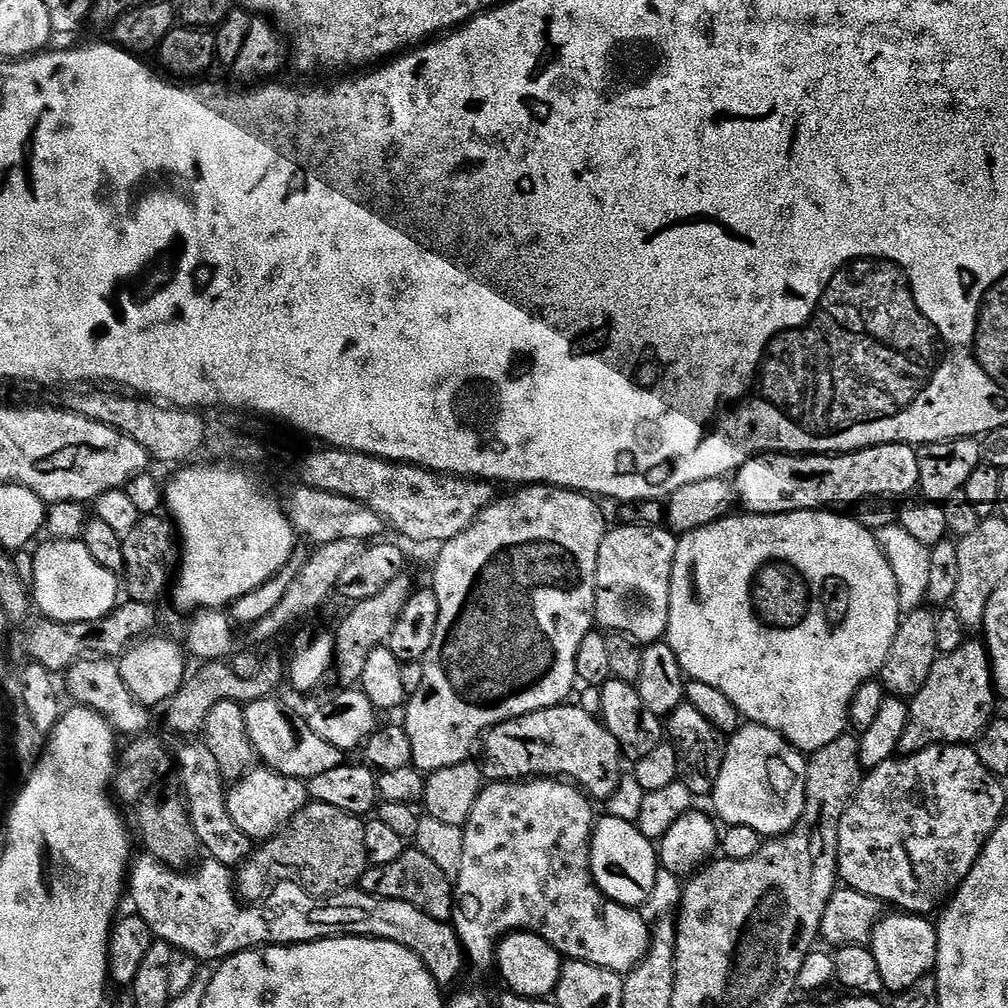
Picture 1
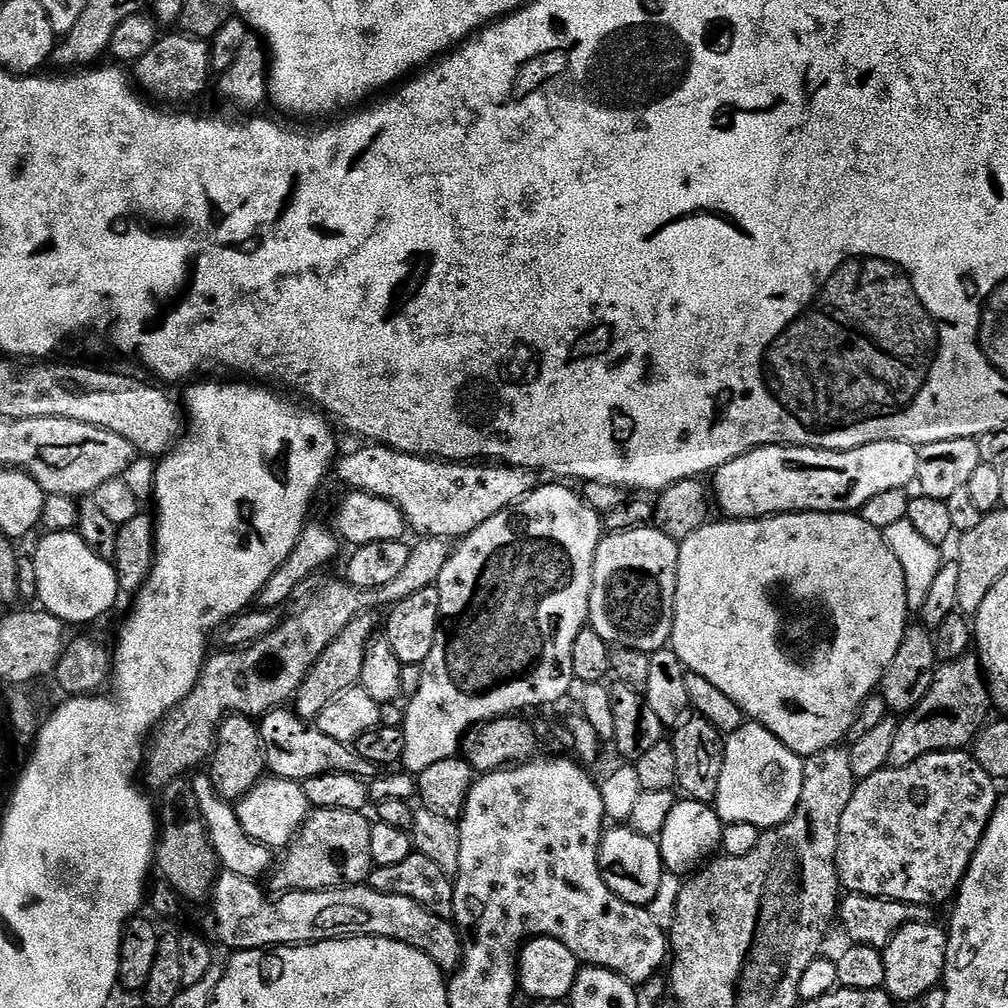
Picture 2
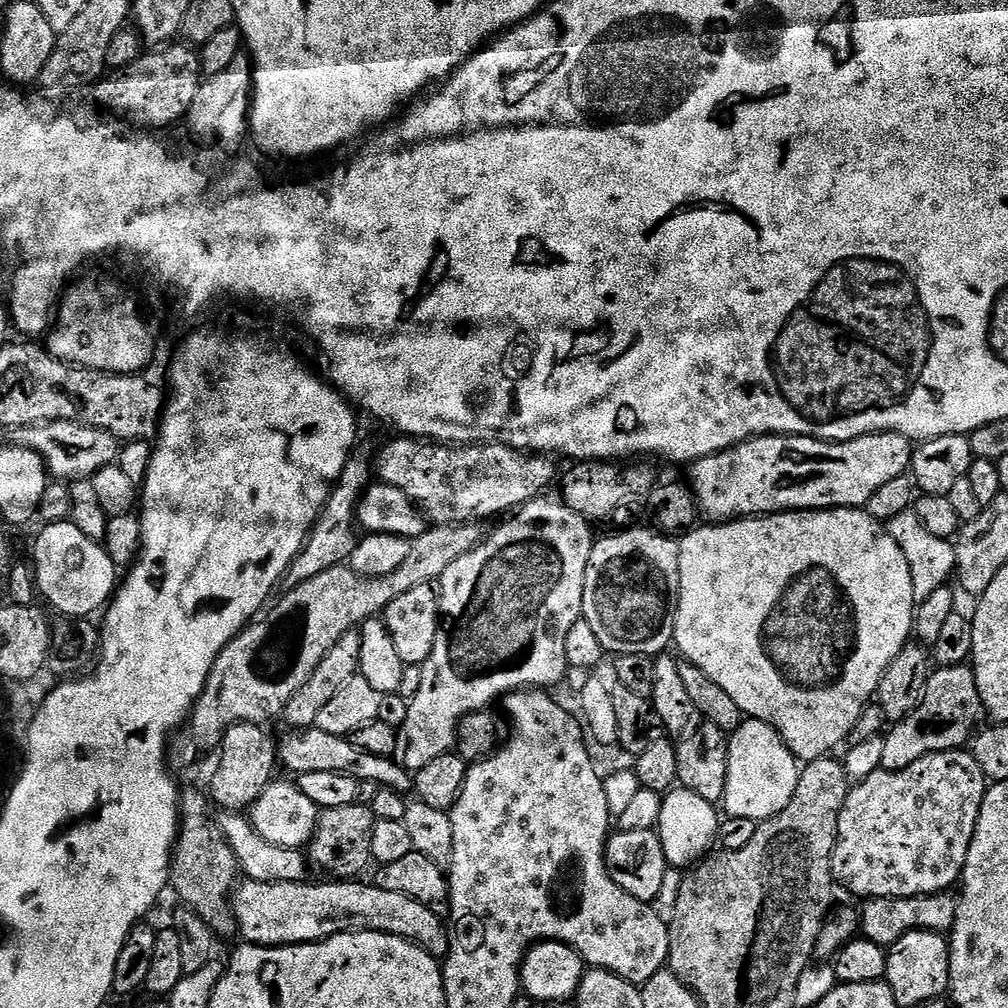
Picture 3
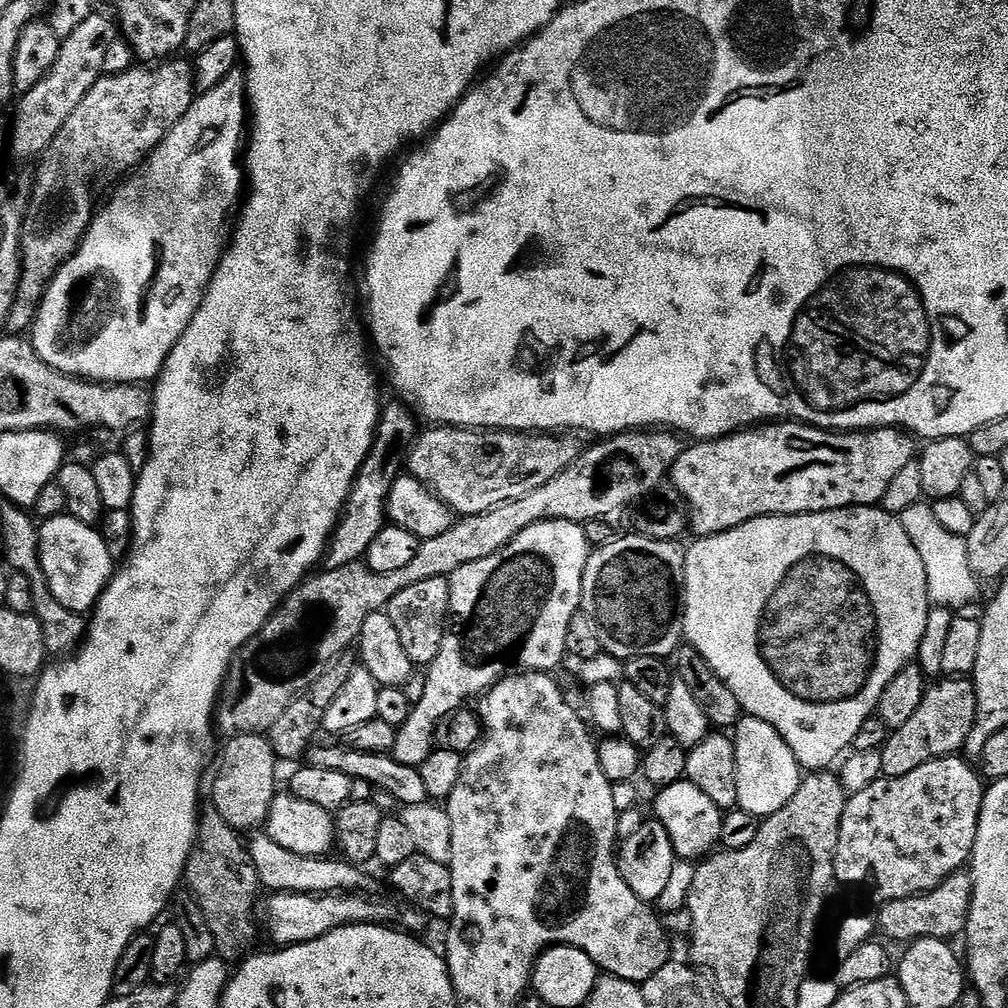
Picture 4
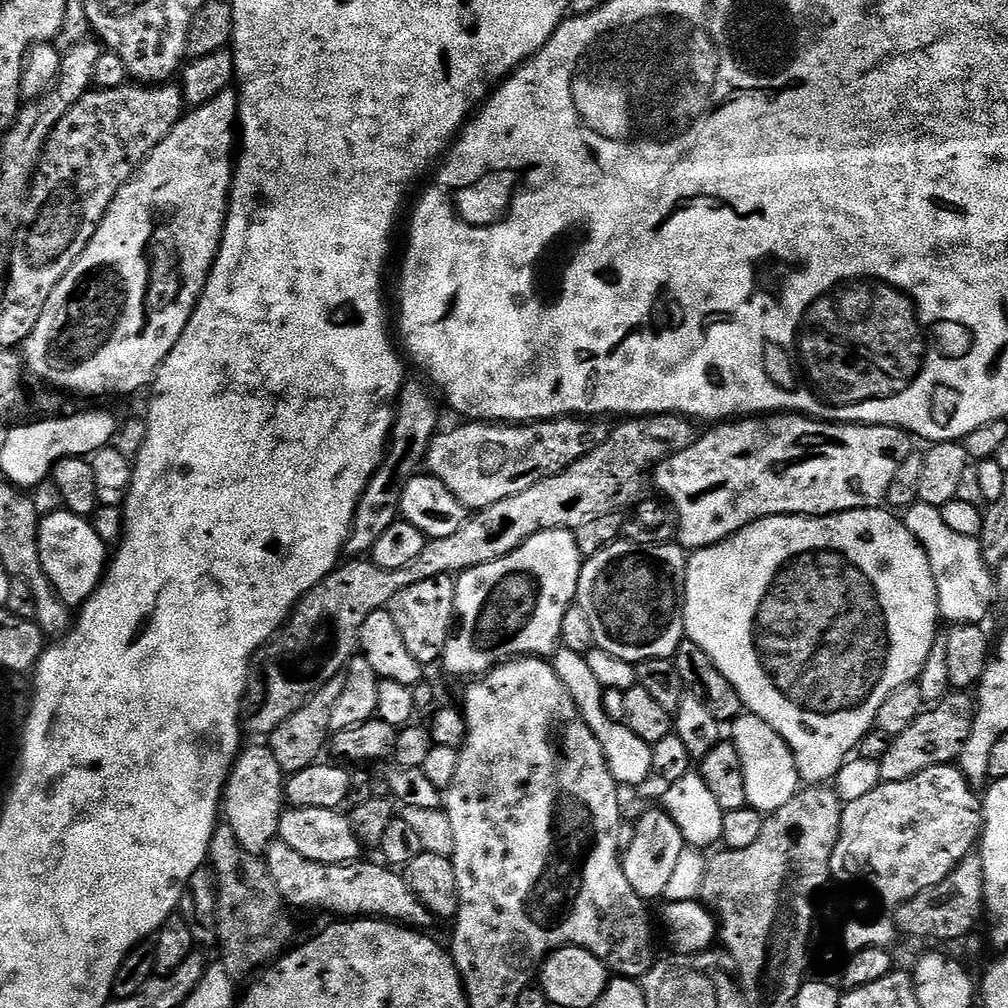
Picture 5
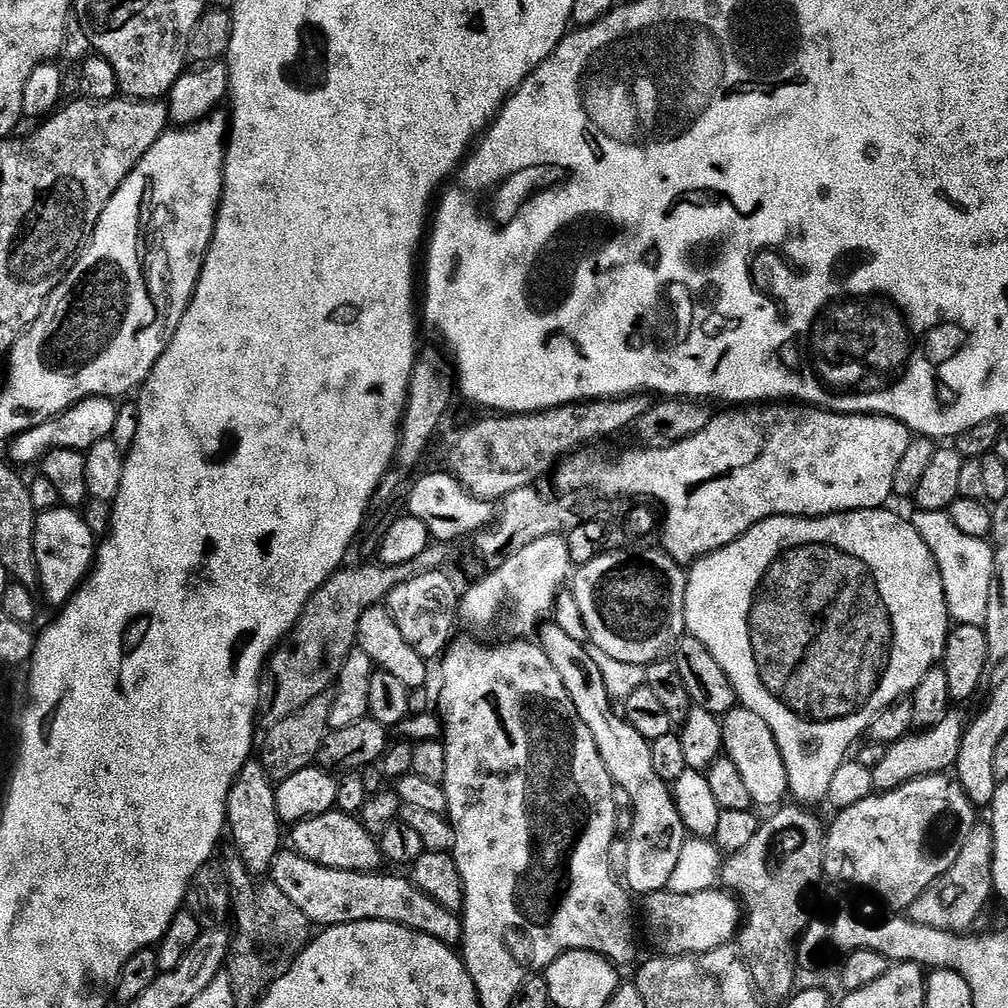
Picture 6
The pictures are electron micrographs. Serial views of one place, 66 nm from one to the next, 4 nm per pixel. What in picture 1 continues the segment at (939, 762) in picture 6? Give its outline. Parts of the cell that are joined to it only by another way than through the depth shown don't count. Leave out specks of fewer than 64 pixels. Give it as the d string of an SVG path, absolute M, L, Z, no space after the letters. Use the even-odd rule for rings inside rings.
M965 639L958 650L937 655L934 666L930 670L930 678L926 678L926 686L918 690L916 696L911 697L908 704L908 721L906 730L900 739L899 751L921 752L935 744L966 744L971 745L983 732L989 720L993 719L992 712L998 705L996 685L992 683L992 660L988 656L988 645L983 639Z

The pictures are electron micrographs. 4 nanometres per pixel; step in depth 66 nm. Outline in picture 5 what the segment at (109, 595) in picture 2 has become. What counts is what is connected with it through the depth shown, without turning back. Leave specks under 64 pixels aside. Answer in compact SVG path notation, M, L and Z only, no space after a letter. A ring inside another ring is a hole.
M61 510L43 517L39 521L36 537L38 538L38 550L40 551L40 565L46 574L46 578L52 584L53 590L60 597L60 603L68 605L69 609L79 609L94 594L94 590L100 585L100 578L106 571L106 545L102 538L92 529L91 523L85 517L76 516L73 512Z

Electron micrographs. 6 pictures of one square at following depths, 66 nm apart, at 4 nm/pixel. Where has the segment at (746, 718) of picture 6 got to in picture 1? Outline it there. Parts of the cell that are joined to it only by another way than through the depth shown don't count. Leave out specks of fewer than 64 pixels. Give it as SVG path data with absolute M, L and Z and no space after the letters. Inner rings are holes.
M748 722L727 741L722 774L718 774L710 803L725 825L750 826L762 838L785 836L804 813L807 773L805 753L793 748L779 732Z

